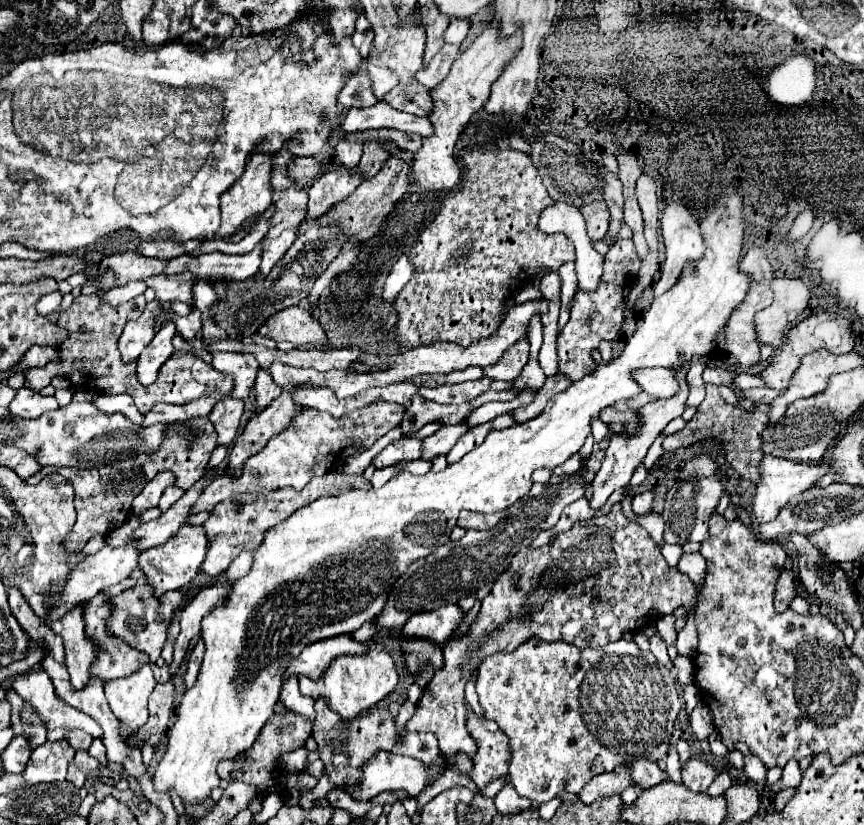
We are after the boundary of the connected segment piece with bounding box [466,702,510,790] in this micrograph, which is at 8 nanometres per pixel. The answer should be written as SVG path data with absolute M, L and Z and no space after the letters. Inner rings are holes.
M466 702L466 712L468 712L466 728L478 746L478 750L472 758L474 772L469 776L482 790L494 778L506 776L510 750L506 746L506 736L502 734L498 724L490 722L490 720L482 720L478 714L474 714L474 710L468 702Z

